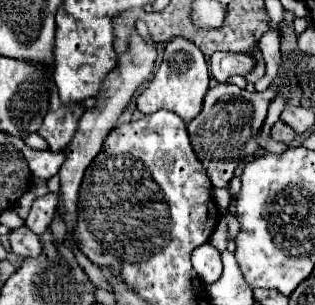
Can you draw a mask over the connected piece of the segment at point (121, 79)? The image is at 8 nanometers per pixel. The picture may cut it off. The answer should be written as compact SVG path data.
M137 31L133 33L131 37L131 47L127 53L119 55L119 65L117 69L113 69L105 83L103 83L103 91L101 95L97 97L97 107L91 109L91 111L85 111L85 115L81 117L79 121L79 129L73 137L73 141L67 145L65 149L65 163L59 171L59 177L61 177L61 201L63 201L63 207L65 207L65 223L67 227L75 225L75 219L77 219L77 191L79 191L79 185L81 185L81 179L83 179L83 173L85 169L89 167L89 163L97 157L99 149L103 147L103 141L107 137L107 133L117 125L117 119L119 115L123 113L123 109L127 107L127 103L131 101L131 97L135 95L135 91L147 83L147 79L151 77L153 73L153 67L155 67L155 59L157 59L157 49L153 43L145 43Z

